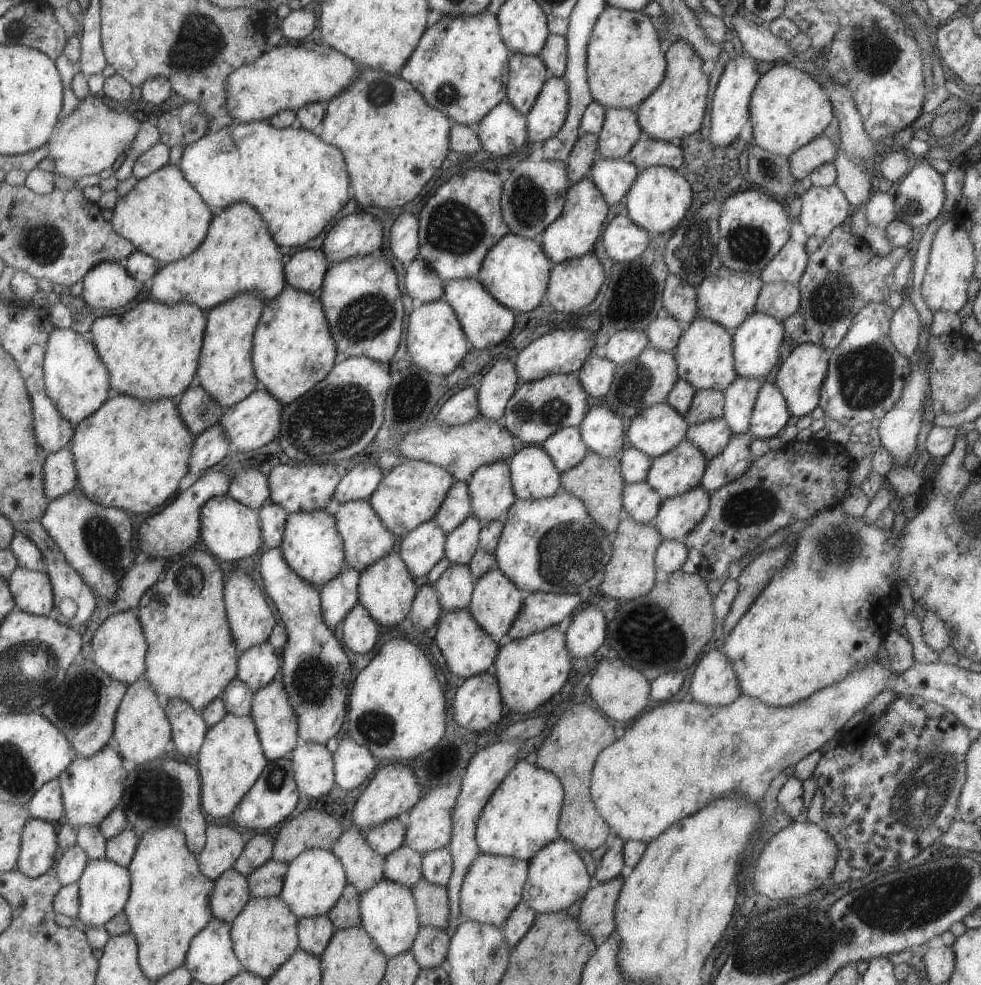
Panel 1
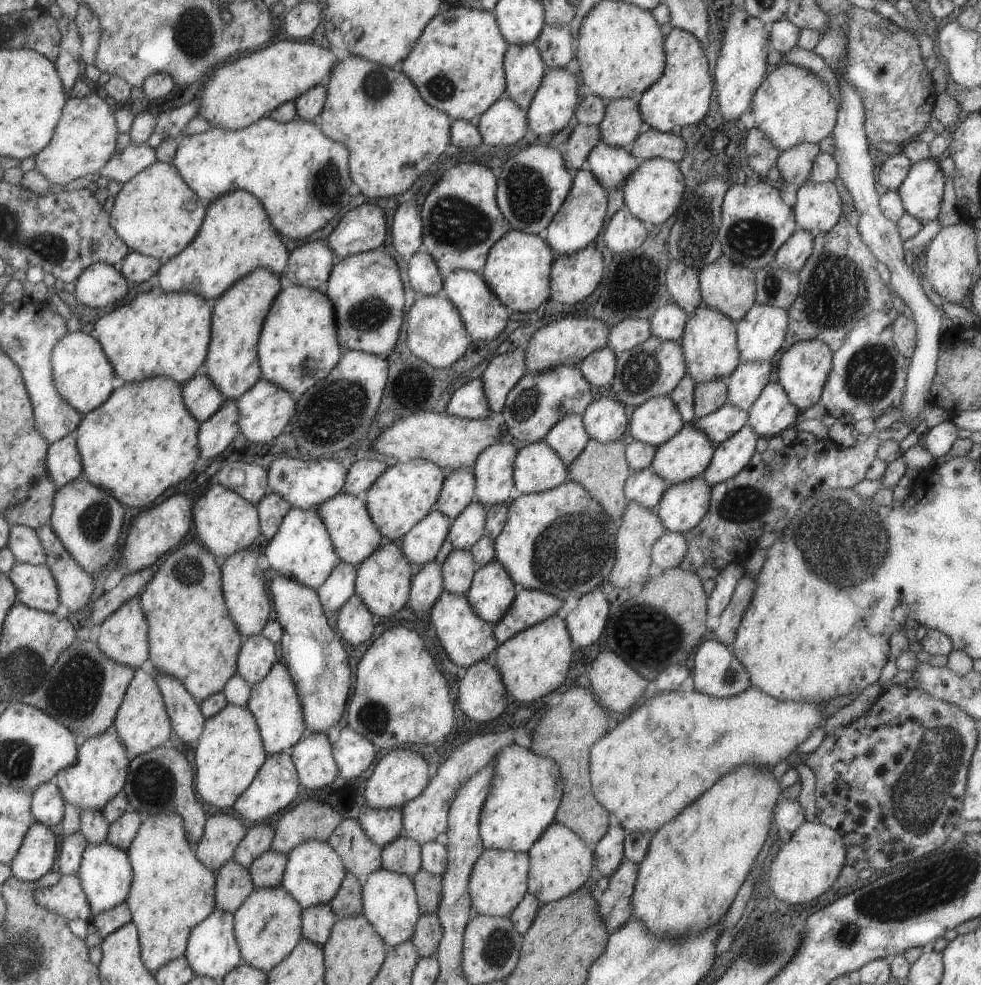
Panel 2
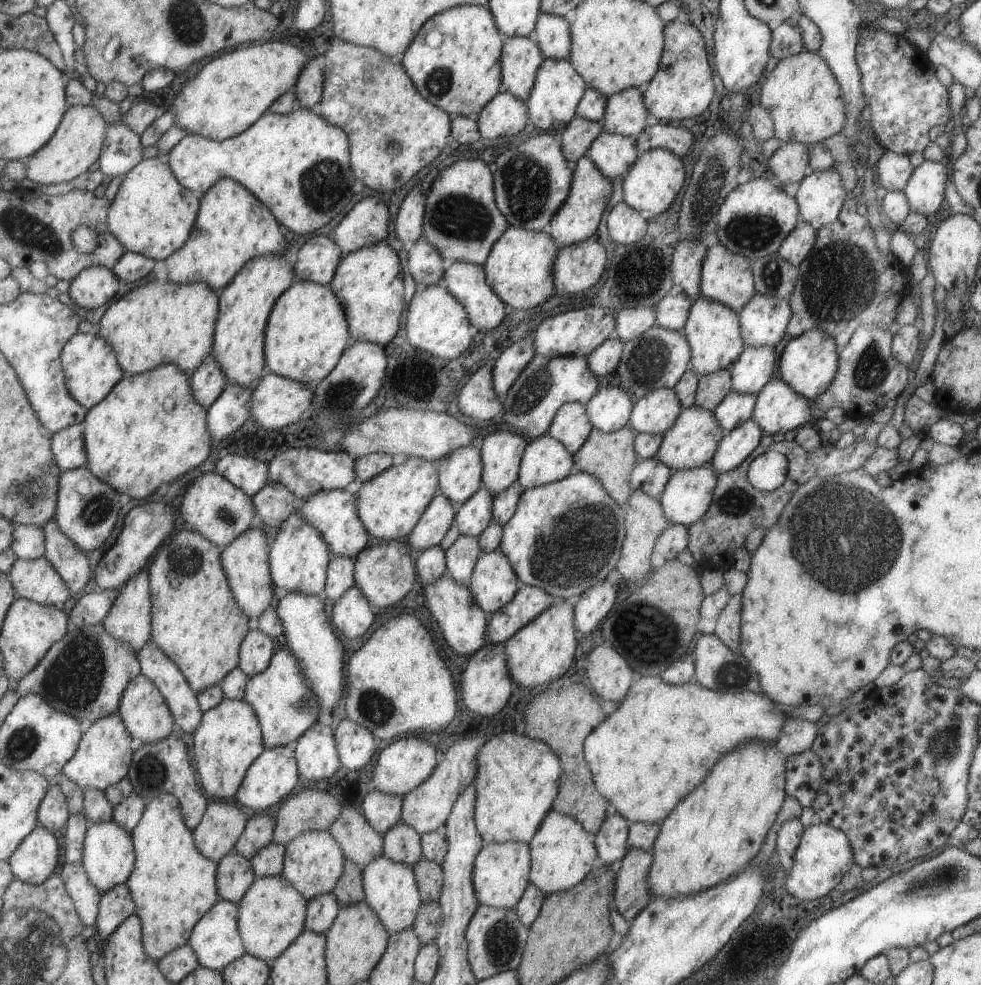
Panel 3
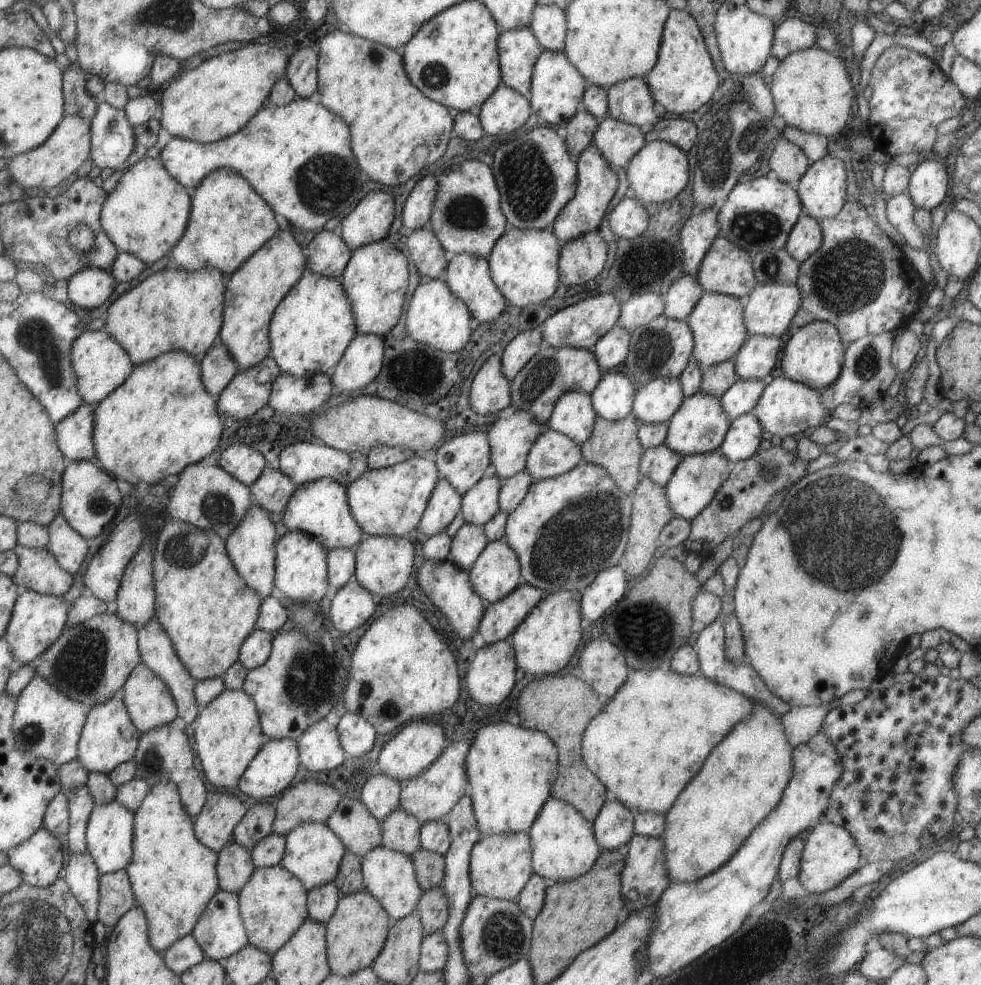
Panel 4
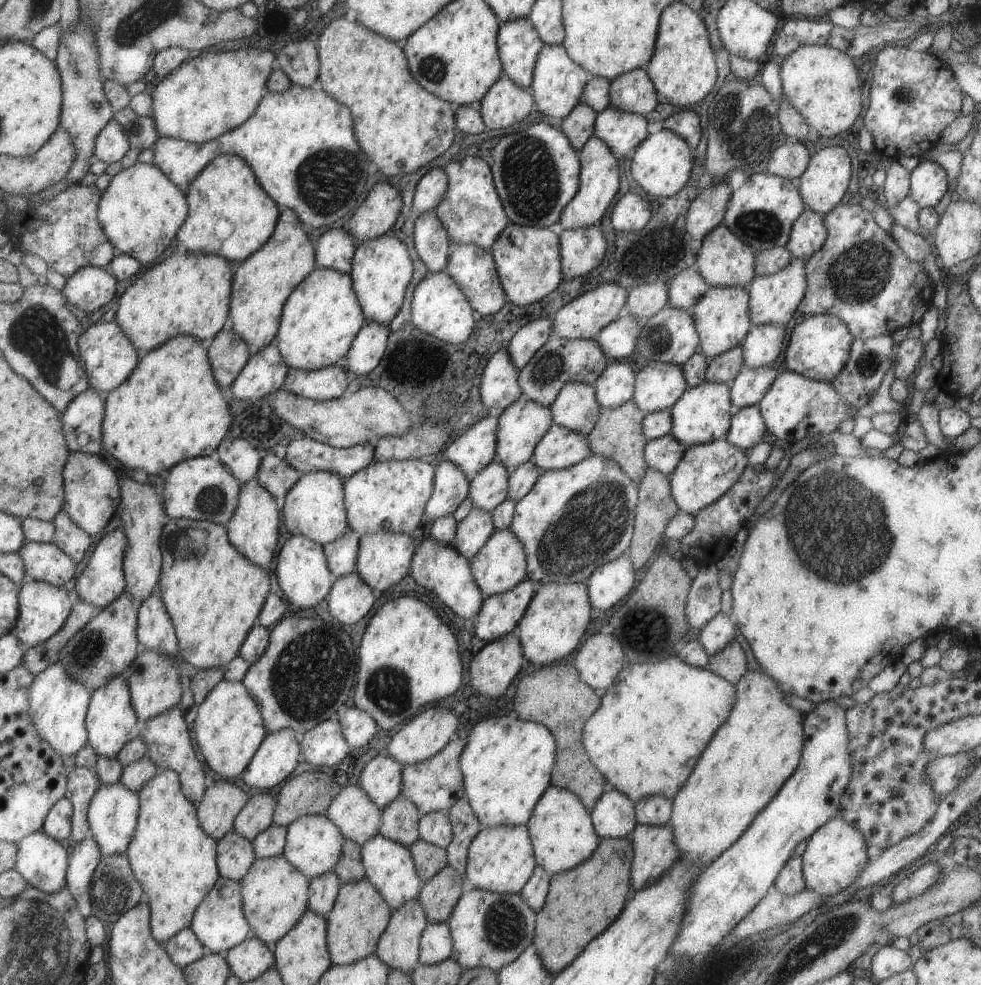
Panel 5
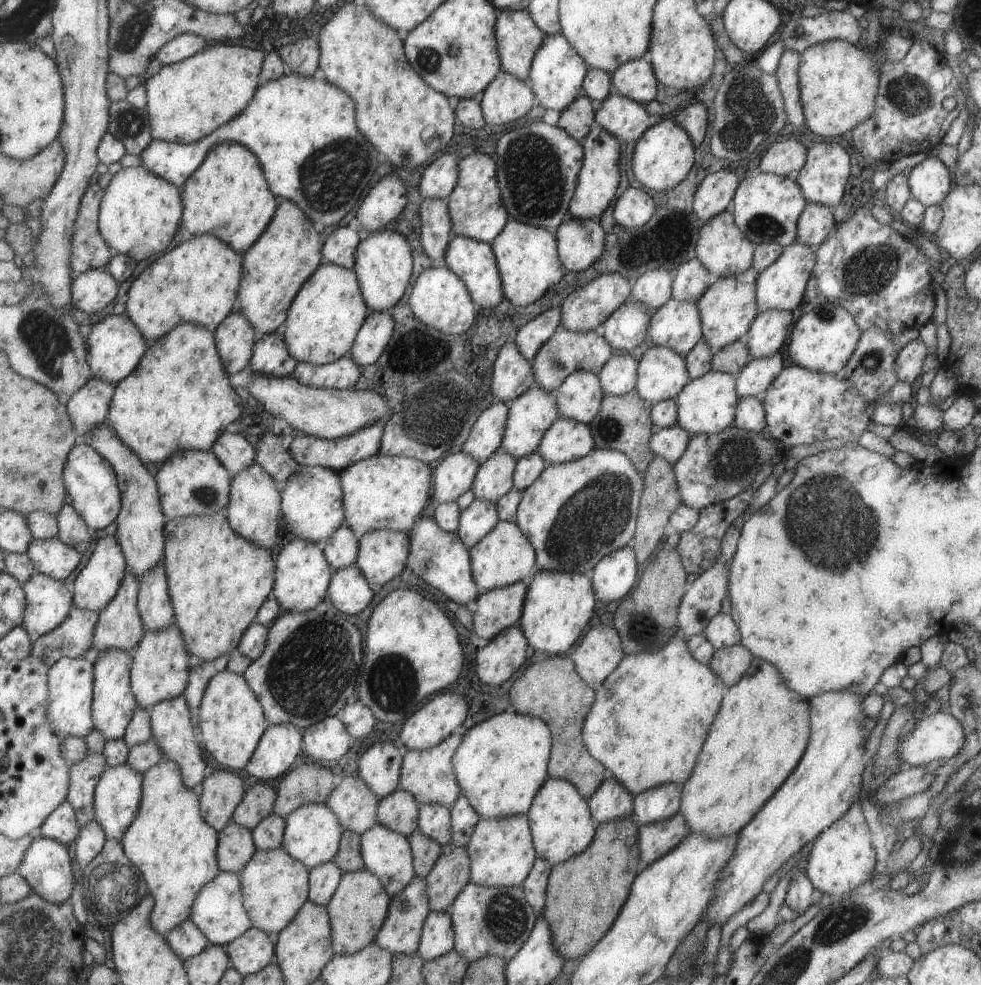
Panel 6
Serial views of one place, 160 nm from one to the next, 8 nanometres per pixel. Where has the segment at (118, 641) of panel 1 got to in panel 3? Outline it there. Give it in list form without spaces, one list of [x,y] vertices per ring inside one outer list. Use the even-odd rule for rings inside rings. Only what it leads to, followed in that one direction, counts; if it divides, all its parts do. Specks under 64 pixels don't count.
[[[140,568],[135,575],[125,581],[119,588],[113,604],[109,607],[107,614],[102,618],[101,624],[105,630],[114,638],[130,646],[137,652],[151,636],[151,601],[150,588],[148,583],[148,572]]]

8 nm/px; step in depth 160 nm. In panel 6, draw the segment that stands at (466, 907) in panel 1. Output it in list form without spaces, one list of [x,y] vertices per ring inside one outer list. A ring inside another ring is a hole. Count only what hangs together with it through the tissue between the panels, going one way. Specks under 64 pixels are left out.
[[[526,814],[490,819],[480,818],[475,823],[465,847],[470,860],[469,882],[484,887],[521,885],[537,857]]]

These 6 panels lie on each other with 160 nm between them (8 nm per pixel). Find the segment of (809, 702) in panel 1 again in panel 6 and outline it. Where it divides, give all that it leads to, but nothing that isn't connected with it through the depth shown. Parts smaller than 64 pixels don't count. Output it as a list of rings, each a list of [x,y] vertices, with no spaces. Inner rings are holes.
[[[673,635],[665,645],[656,651],[624,655],[619,661],[619,664],[613,669],[613,672],[610,672],[594,687],[594,699],[587,714],[584,716],[582,724],[584,746],[589,751],[589,754],[606,768],[607,775],[617,779],[633,796],[648,788],[662,784],[683,784],[690,777],[693,767],[698,761],[701,744],[703,744],[703,740],[705,740],[709,725],[716,715],[717,710],[719,710],[720,702],[727,689],[728,687],[721,682],[721,679],[718,678],[708,665],[697,662],[697,660],[691,656],[691,653],[686,648],[685,638],[678,638],[676,635]]]

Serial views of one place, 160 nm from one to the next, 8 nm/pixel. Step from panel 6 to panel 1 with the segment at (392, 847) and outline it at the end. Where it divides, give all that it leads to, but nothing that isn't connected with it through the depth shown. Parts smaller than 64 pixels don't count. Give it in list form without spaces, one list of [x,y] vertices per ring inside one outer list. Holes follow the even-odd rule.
[[[383,878],[368,891],[360,894],[359,908],[360,926],[374,940],[374,943],[387,959],[410,950],[413,939],[421,925],[418,921],[418,912],[411,888]]]

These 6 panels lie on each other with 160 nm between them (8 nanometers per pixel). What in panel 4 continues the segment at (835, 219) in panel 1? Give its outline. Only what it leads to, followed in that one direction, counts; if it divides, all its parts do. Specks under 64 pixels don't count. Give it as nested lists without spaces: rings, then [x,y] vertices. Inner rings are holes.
[[[827,153],[810,163],[798,180],[796,193],[807,215],[817,220],[833,218],[848,200],[843,162]]]

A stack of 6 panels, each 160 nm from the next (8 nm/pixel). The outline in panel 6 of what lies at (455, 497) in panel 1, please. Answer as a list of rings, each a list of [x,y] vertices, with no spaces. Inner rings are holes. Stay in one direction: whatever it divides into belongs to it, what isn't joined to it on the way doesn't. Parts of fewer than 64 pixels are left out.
[[[493,401],[475,420],[473,428],[462,444],[462,450],[479,464],[487,460],[499,448],[505,430],[508,404]]]

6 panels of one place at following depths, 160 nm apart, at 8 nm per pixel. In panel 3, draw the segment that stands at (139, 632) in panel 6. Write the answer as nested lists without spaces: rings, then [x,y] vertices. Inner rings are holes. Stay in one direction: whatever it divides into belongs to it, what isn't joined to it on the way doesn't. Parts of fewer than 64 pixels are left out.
[[[97,623],[68,630],[59,640],[51,644],[43,658],[16,682],[13,689],[19,696],[27,693],[41,696],[55,710],[73,715],[81,723],[81,730],[84,733],[93,721],[118,710],[125,685],[139,673],[140,664],[136,652],[119,639],[114,639],[101,623]]]

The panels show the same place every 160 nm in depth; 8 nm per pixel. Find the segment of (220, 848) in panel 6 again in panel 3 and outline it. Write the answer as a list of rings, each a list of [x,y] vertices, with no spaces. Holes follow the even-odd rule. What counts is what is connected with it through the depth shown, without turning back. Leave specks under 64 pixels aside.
[[[235,850],[224,854],[216,864],[216,889],[219,898],[236,905],[255,880],[251,863]]]

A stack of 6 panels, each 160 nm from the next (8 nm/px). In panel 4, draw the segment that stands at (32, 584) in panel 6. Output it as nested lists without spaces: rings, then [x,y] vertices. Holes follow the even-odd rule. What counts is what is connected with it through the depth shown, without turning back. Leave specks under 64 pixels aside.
[[[31,589],[16,596],[4,637],[12,655],[20,664],[31,663],[60,635],[64,629],[68,607],[69,604],[63,597],[36,593]]]

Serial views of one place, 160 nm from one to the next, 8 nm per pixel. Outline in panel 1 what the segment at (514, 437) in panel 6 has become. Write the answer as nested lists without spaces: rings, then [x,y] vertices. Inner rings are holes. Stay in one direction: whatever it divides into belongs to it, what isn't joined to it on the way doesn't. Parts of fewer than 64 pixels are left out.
[[[496,460],[476,468],[467,481],[471,510],[479,520],[502,520],[504,512],[513,504],[516,496],[513,494],[510,472],[507,460]]]

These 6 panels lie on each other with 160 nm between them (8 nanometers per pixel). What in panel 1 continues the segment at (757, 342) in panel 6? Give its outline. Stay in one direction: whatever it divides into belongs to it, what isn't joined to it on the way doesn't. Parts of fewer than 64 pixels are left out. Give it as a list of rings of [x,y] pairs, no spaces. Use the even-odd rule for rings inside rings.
[[[736,377],[722,392],[722,417],[733,434],[748,432],[752,408],[762,384],[762,380],[755,377]]]

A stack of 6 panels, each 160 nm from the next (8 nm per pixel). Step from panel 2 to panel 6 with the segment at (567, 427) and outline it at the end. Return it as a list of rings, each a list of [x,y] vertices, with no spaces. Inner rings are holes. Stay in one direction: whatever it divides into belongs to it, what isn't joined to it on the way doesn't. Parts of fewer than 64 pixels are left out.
[[[583,369],[572,372],[555,391],[559,416],[588,424],[597,414],[603,395],[595,373]]]

